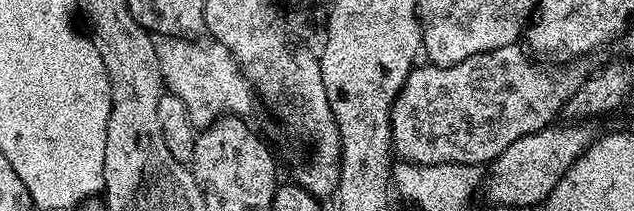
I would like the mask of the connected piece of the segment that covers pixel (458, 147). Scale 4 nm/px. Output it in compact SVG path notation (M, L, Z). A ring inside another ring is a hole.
M512 43L503 45L503 49L491 49L487 53L467 57L467 61L459 61L450 67L414 66L393 103L392 150L396 154L398 151L406 163L488 165L499 157L499 153L503 153L503 149L508 149L511 141L519 141L519 137L527 137L550 126L556 120L553 118L562 114L566 101L579 89L583 74L579 68L569 67L573 65L553 65L557 67L544 71L528 57L524 46Z

